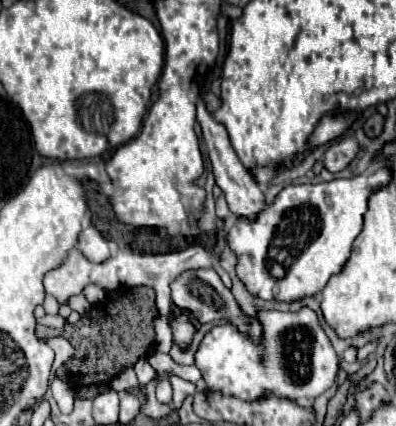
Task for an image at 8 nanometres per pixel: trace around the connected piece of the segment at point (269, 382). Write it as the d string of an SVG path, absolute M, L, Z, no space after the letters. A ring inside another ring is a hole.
M309 306L299 308L297 312L281 312L281 310L257 310L255 320L263 326L263 340L257 342L249 338L249 334L241 334L231 322L221 322L213 326L197 346L195 366L201 370L203 380L207 382L209 392L221 392L223 396L235 396L243 402L261 400L265 394L277 394L277 398L285 400L313 400L329 390L339 372L339 356L327 338L325 330L319 324L319 316Z

